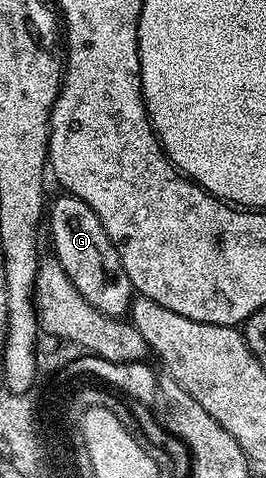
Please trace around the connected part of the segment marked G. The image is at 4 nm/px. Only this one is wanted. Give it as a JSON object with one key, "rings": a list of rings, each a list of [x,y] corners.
{"rings":[[[67,192],[59,196],[61,198],[53,202],[51,199],[46,210],[46,230],[52,233],[51,253],[73,281],[74,288],[94,309],[108,318],[123,319],[134,301],[134,291],[130,276],[126,276],[126,268],[122,268],[116,245],[110,236],[106,236],[106,228],[102,228],[102,220],[98,220],[90,204]]]}

